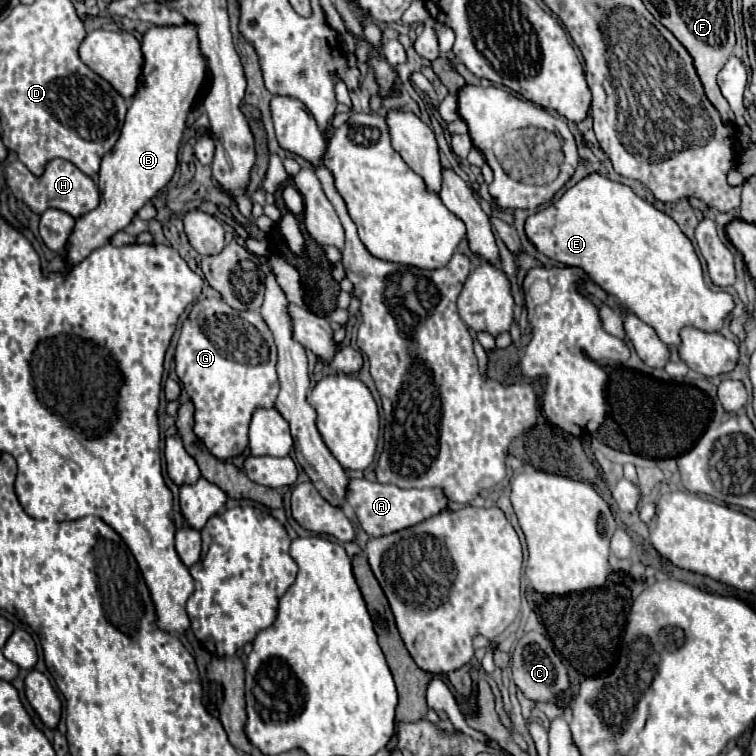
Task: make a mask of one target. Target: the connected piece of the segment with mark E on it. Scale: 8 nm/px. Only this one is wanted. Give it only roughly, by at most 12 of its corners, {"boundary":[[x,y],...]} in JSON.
{"boundary":[[582,178],[528,216],[668,346],[734,310],[694,246],[628,186]]}

